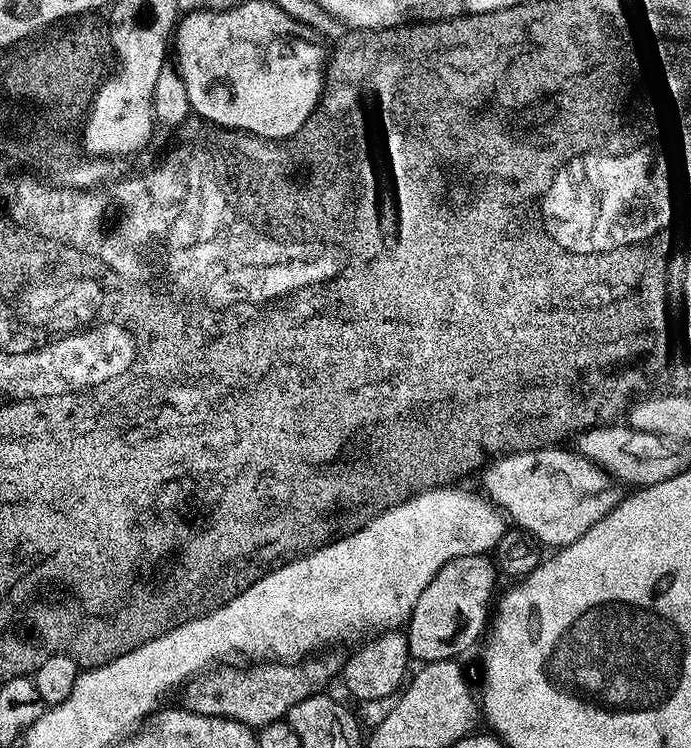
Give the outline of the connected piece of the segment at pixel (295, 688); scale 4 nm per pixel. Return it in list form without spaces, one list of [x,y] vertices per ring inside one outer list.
[[[316,654],[311,658],[305,658],[299,662],[260,662],[255,666],[244,666],[248,668],[228,668],[232,666],[216,666],[211,670],[191,679],[187,684],[183,685],[182,693],[184,692],[184,700],[182,700],[183,707],[187,708],[190,712],[197,712],[203,716],[225,716],[228,720],[237,720],[240,724],[246,725],[248,728],[253,730],[259,730],[265,728],[270,722],[275,720],[283,720],[287,717],[290,706],[298,706],[298,702],[303,702],[305,698],[310,698],[311,696],[319,696],[325,691],[324,688],[332,680],[332,675],[339,673],[342,668],[341,657],[328,656],[332,654]]]

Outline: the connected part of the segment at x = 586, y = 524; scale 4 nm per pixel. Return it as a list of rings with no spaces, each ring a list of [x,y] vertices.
[[[545,446],[529,452],[510,452],[493,459],[483,469],[483,495],[491,500],[509,521],[521,532],[529,532],[540,545],[548,550],[559,550],[578,542],[594,522],[598,522],[614,510],[622,499],[622,488],[604,469],[587,460],[575,450],[566,452],[560,446]]]

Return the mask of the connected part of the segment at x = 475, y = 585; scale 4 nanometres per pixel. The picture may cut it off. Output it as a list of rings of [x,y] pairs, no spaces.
[[[487,555],[483,556],[459,556],[450,562],[446,562],[446,566],[442,566],[442,570],[438,570],[438,574],[434,574],[434,578],[430,582],[430,586],[426,586],[426,590],[422,590],[422,595],[418,597],[418,602],[414,606],[412,616],[406,622],[406,635],[408,637],[408,654],[413,661],[429,664],[430,662],[438,662],[439,660],[456,660],[460,658],[463,652],[468,652],[476,644],[476,639],[480,635],[483,637],[486,632],[486,627],[490,622],[490,608],[488,612],[488,602],[492,598],[492,591],[496,588],[496,576],[498,577],[498,569]]]

